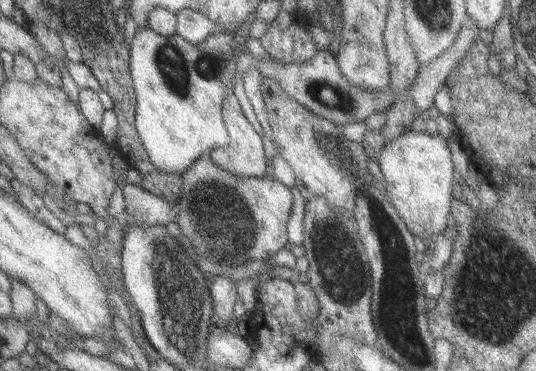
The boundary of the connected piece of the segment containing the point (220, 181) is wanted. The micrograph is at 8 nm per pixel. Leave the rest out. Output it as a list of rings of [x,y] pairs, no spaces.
[[[208,156],[200,157],[198,160],[195,160],[189,168],[186,168],[185,172],[180,175],[180,196],[179,201],[174,204],[174,210],[176,210],[176,222],[177,227],[180,229],[180,232],[185,234],[191,242],[193,242],[193,248],[197,248],[199,252],[201,252],[201,256],[205,254],[205,256],[209,256],[209,258],[213,258],[213,260],[221,260],[223,262],[223,250],[225,250],[225,264],[227,266],[237,266],[237,268],[233,268],[234,275],[237,275],[237,271],[239,266],[243,264],[246,260],[268,260],[271,256],[275,255],[275,252],[279,250],[279,248],[284,248],[286,242],[286,222],[288,221],[289,214],[292,212],[292,200],[293,197],[291,192],[289,192],[290,188],[283,186],[279,182],[275,181],[270,177],[262,177],[262,178],[238,178],[225,173],[222,169],[215,167],[209,160]]]

